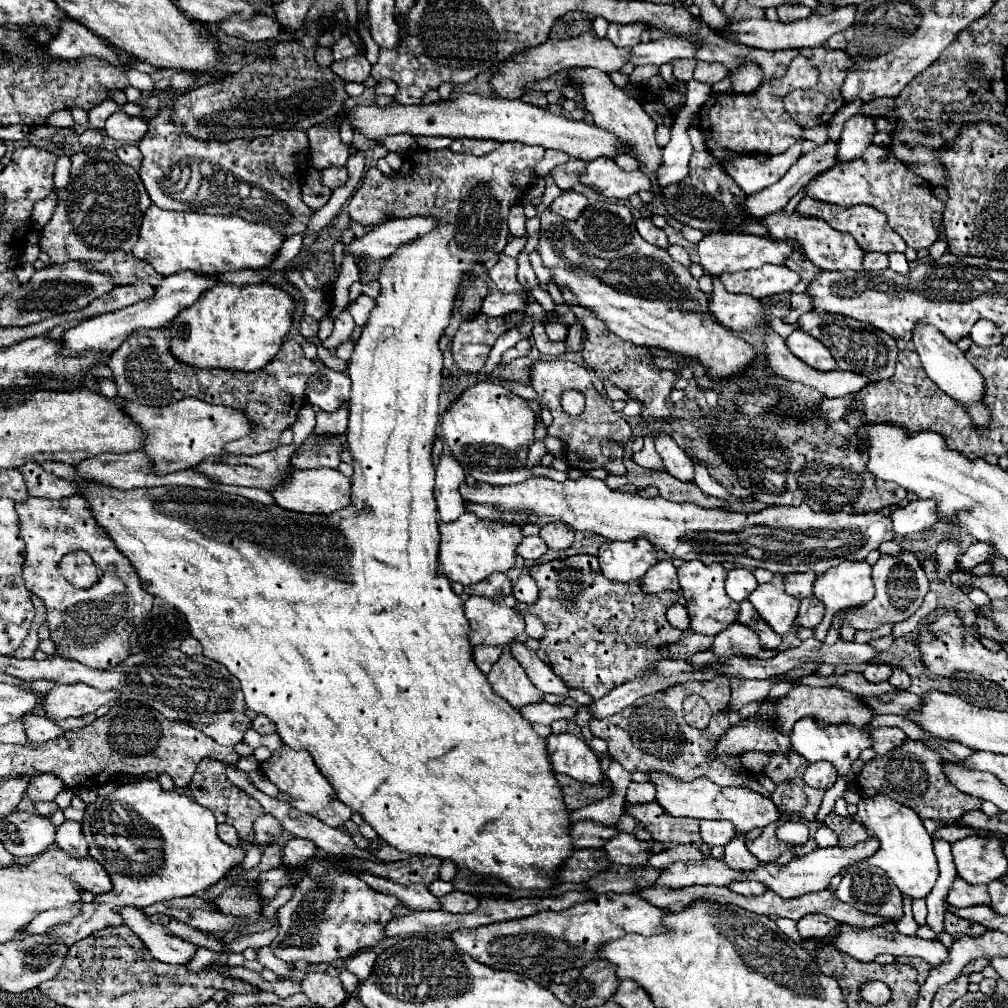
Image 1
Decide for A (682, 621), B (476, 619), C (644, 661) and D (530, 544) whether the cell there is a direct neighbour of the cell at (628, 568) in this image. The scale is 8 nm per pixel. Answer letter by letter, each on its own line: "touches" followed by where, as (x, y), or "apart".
A: apart
B: apart
C: touches (610, 578)
D: apart

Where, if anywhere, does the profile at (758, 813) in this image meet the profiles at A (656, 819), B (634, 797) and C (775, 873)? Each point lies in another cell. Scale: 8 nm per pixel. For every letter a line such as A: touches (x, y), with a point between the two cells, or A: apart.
A: touches (671, 814)
B: touches (654, 787)
C: apart

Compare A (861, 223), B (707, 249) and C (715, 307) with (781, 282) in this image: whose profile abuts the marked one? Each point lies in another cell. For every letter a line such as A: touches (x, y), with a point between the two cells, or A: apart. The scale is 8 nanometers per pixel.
A: apart
B: touches (751, 268)
C: touches (737, 293)

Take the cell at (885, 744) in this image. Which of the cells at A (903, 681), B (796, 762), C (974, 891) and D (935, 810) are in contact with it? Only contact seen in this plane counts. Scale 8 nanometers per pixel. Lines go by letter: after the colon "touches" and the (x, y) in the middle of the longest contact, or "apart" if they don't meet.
A: apart
B: apart
C: apart
D: touches (894, 748)

